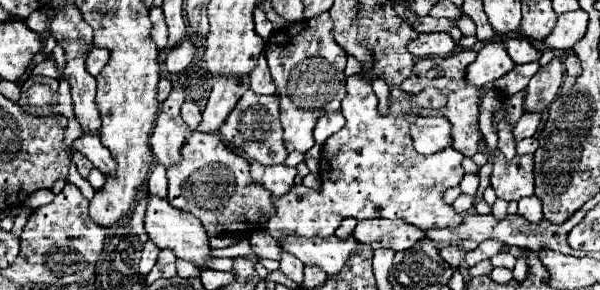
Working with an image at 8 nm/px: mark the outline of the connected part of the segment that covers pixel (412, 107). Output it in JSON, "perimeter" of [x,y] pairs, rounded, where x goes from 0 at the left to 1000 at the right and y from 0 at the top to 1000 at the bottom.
{"perimeter":[[[587,259],[577,272],[577,307],[580,328],[570,341],[568,390],[577,410],[577,428],[570,452],[563,452],[560,466],[553,466],[550,479],[543,479],[543,500],[537,507],[537,534],[533,534],[533,624],[537,624],[537,652],[523,659],[513,652],[507,638],[490,638],[477,672],[470,672],[467,686],[457,686],[457,755],[450,755],[450,769],[443,776],[447,803],[467,838],[473,831],[480,810],[493,810],[493,817],[550,817],[557,810],[560,783],[567,776],[567,762],[573,748],[590,748],[597,762],[603,755],[673,755],[683,776],[693,776],[707,797],[713,790],[740,790],[740,783],[763,783],[770,769],[767,734],[760,734],[753,721],[753,707],[743,707],[738,693],[738,669],[747,648],[762,641],[770,610],[773,610],[773,583],[770,583],[770,548],[773,534],[760,514],[743,514],[733,528],[720,528],[720,534],[700,534],[690,521],[687,507],[687,472],[683,472],[683,424],[697,400],[693,379],[703,372],[733,376],[733,362],[740,362],[740,334],[730,307],[713,300],[703,321],[650,355],[647,369],[647,397],[630,390],[630,341],[620,314],[617,279],[603,272],[600,259]]]}

